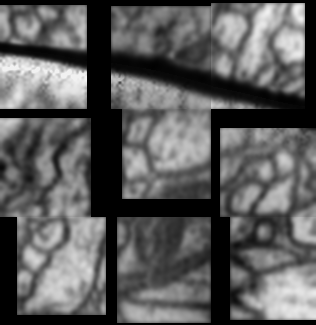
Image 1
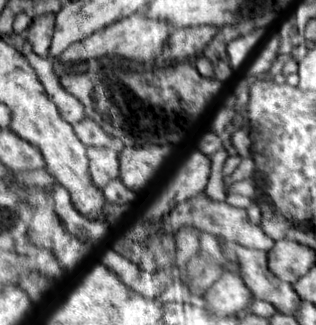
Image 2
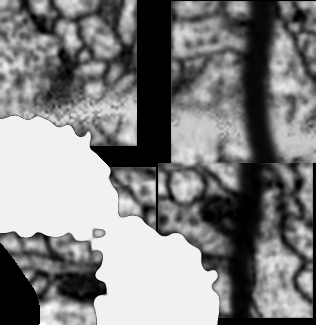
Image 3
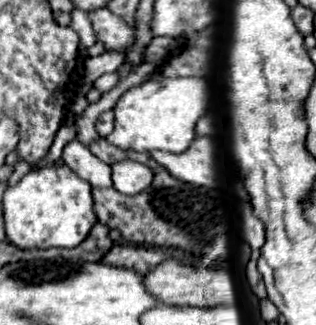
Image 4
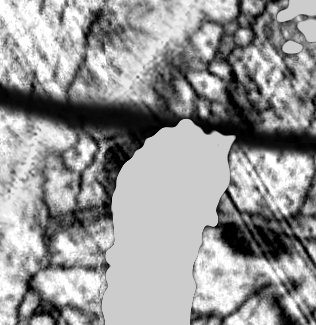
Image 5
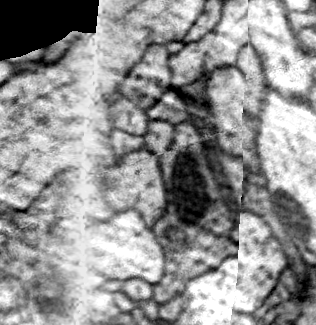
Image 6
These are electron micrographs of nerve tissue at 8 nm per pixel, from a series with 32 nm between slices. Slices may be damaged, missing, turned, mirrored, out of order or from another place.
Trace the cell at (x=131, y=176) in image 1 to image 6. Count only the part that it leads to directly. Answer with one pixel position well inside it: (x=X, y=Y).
(x=126, y=115)

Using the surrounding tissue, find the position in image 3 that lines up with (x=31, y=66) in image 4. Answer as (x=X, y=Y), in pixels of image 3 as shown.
(x=13, y=70)

